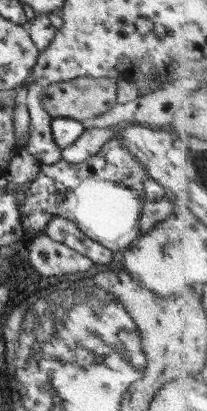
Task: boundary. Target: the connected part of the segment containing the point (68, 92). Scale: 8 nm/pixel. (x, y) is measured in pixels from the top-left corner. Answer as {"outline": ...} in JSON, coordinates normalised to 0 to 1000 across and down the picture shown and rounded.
{"outline":[[[367,187],[333,197],[246,202],[213,214],[203,255],[261,285],[338,287],[420,297],[454,285],[507,280],[560,248],[565,200],[551,187]]]}

